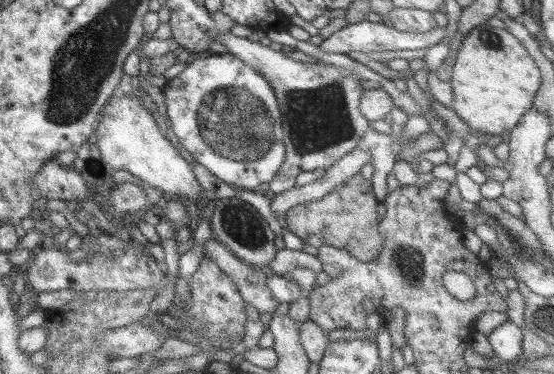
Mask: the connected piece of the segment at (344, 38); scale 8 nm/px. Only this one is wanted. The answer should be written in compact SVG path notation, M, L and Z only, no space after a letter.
M367 20L359 23L347 24L339 31L331 34L327 39L319 43L319 50L323 53L334 53L341 55L350 55L351 53L384 52L384 51L413 51L414 49L423 49L434 44L439 44L446 36L445 28L427 31L426 33L404 33L399 32L391 27L379 23L369 23Z

